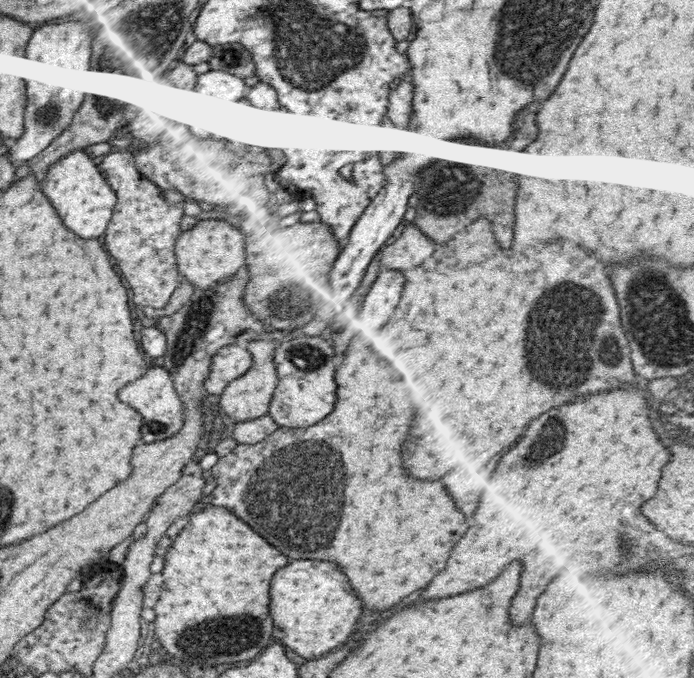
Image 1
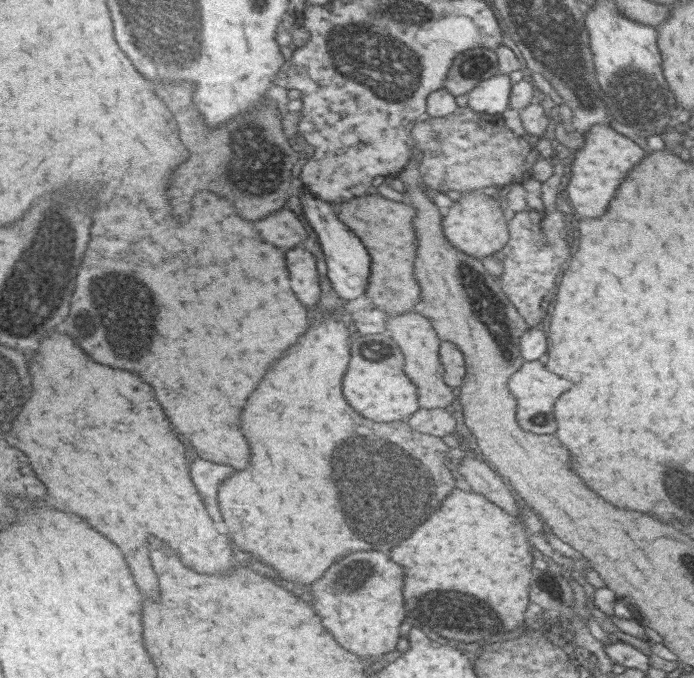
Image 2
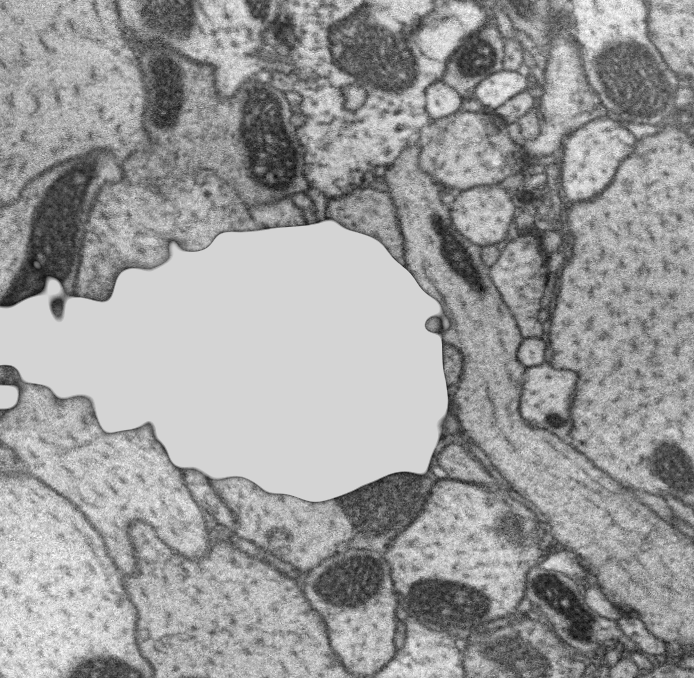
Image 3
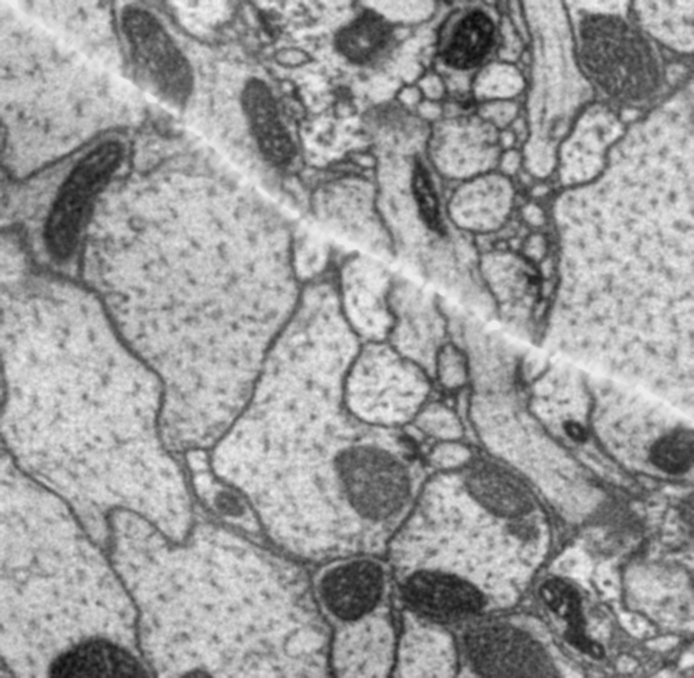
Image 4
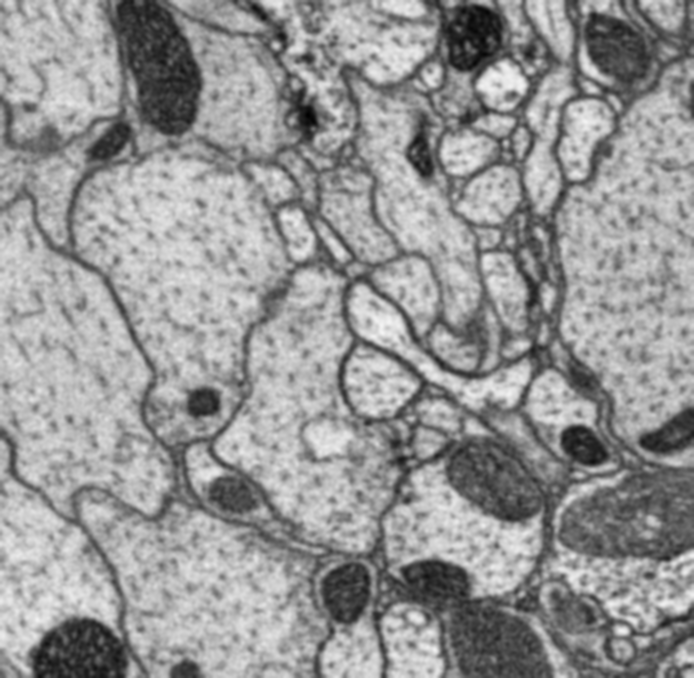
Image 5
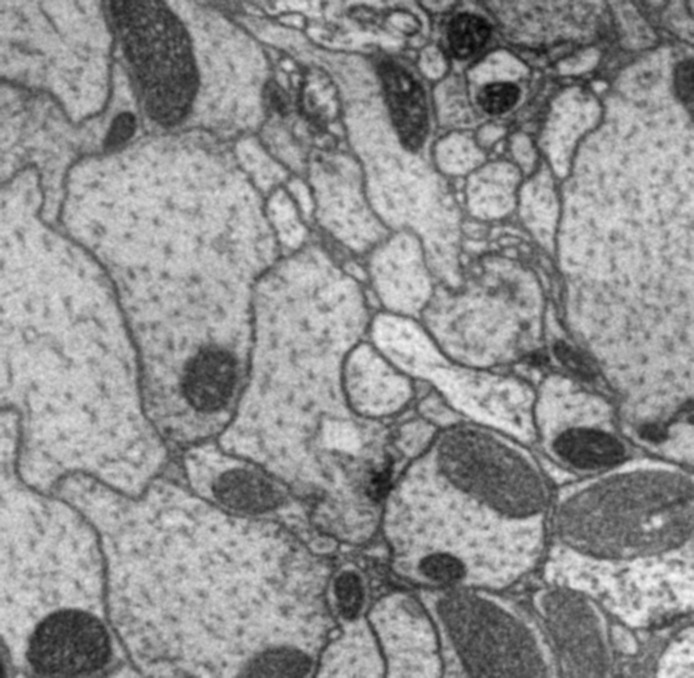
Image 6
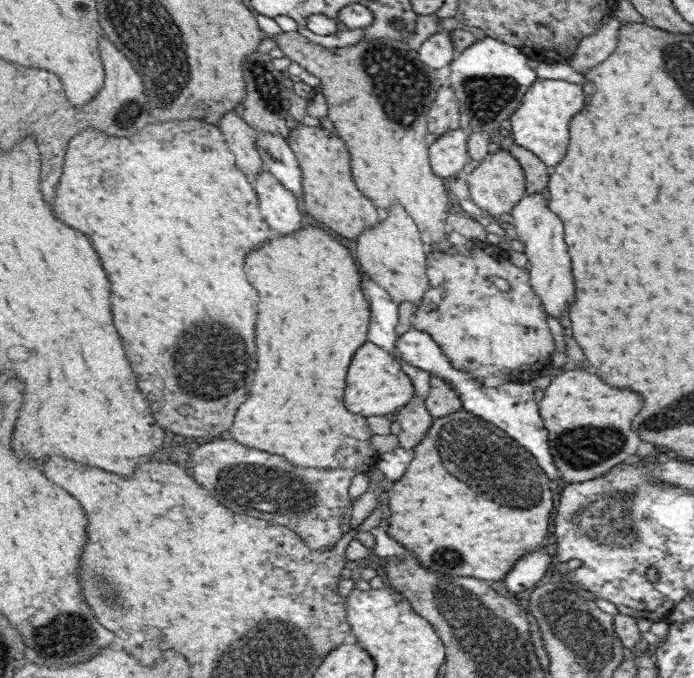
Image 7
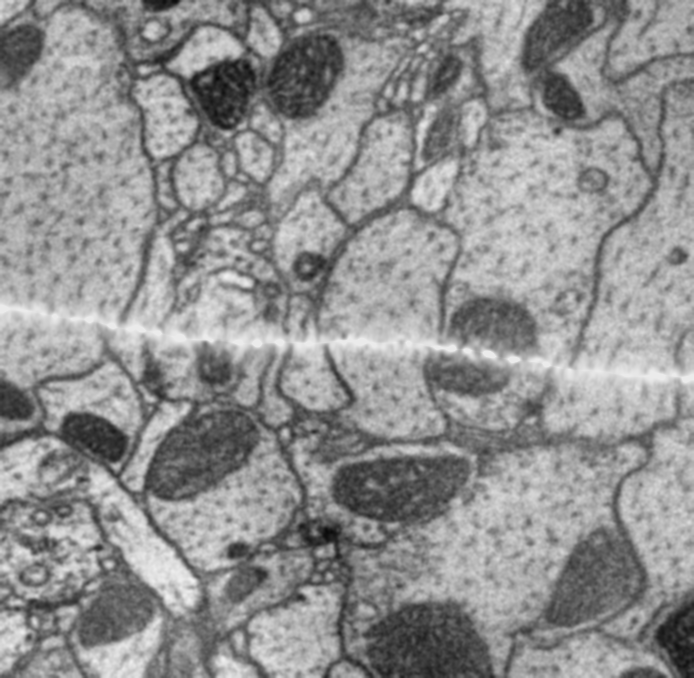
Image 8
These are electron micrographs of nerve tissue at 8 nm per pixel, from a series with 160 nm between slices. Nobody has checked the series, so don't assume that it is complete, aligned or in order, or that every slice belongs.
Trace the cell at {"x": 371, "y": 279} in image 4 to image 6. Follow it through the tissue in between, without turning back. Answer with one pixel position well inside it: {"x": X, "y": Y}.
{"x": 507, "y": 403}

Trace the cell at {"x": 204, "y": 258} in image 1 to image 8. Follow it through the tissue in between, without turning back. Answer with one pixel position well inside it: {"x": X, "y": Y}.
{"x": 196, "y": 182}

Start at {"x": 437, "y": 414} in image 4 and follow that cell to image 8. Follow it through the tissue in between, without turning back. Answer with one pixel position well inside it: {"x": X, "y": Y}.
{"x": 246, "y": 392}

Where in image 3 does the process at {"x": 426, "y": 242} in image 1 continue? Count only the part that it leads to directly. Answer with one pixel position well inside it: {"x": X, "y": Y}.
{"x": 285, "y": 217}

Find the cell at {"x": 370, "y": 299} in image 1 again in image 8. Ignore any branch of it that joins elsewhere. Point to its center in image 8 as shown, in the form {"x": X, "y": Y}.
{"x": 426, "y": 192}

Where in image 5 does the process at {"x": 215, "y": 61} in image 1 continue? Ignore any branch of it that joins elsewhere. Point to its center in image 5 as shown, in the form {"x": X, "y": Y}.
{"x": 477, "y": 33}

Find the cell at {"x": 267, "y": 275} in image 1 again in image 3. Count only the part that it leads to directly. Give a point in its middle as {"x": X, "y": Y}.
{"x": 372, "y": 217}

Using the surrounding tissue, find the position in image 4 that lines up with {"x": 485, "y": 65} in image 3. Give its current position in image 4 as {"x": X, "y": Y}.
{"x": 480, "y": 62}

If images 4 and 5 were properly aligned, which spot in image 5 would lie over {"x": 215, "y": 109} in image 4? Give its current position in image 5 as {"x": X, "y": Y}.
{"x": 221, "y": 112}

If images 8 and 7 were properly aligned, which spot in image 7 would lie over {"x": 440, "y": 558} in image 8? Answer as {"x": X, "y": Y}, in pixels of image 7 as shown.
{"x": 248, "y": 559}

